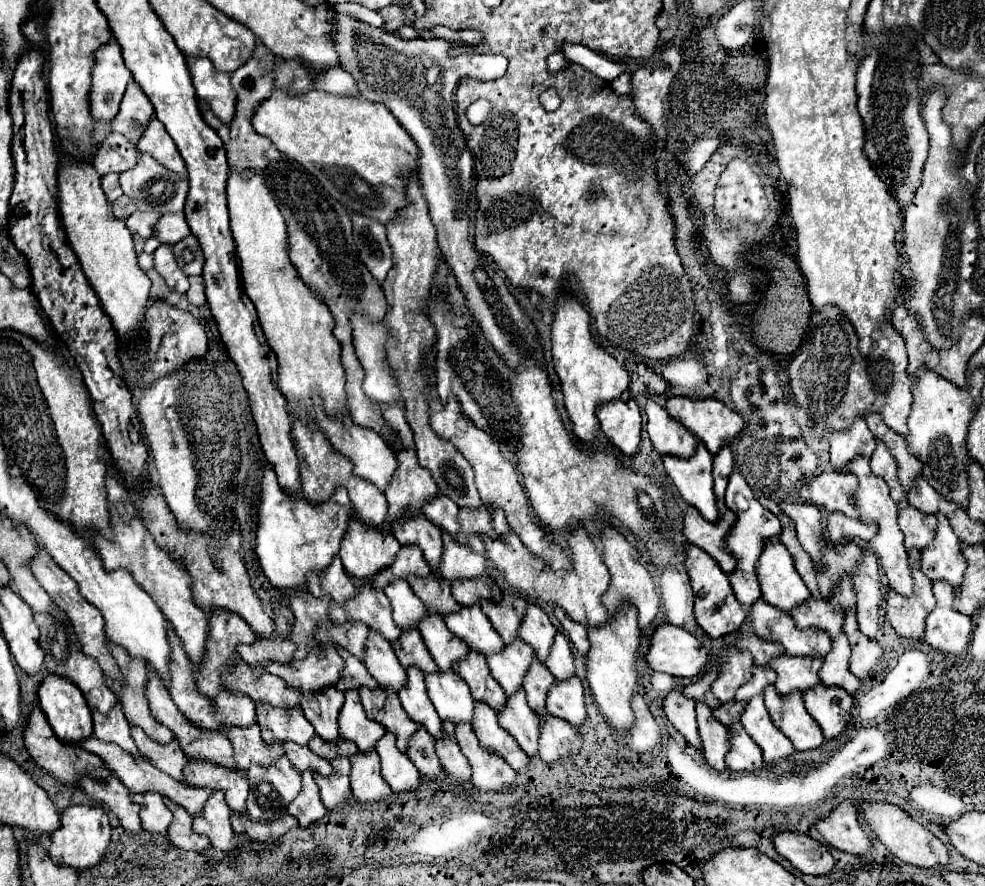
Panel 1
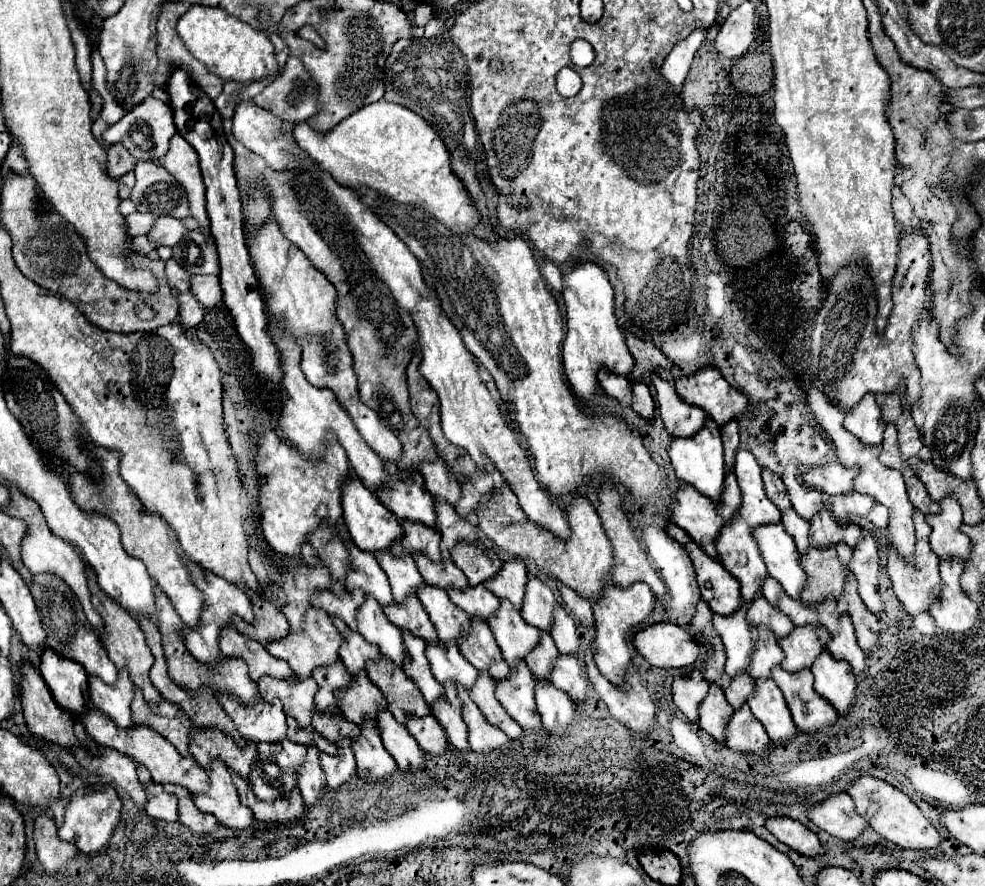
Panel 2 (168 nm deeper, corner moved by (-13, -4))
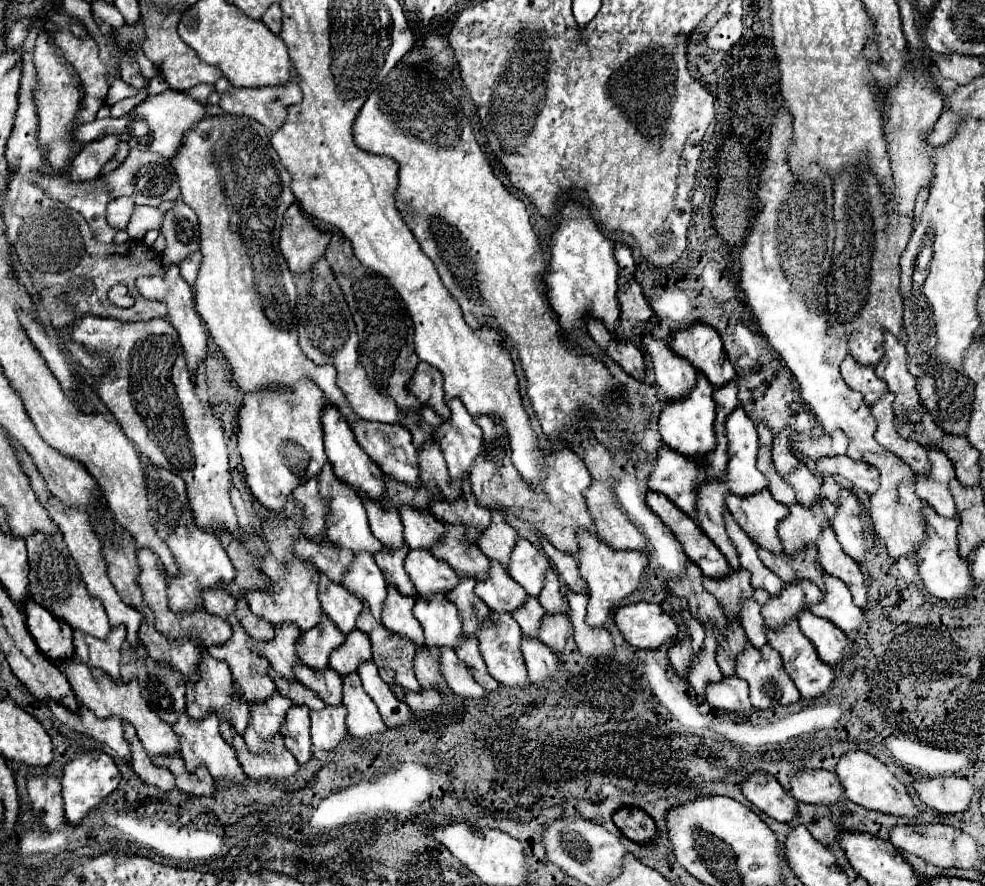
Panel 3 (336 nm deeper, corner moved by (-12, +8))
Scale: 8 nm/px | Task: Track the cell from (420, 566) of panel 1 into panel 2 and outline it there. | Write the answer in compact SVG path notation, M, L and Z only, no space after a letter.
M411 521L403 523L405 535L401 541L397 541L391 551L395 557L403 557L403 555L415 555L415 553L423 553L427 555L431 561L441 561L441 553L439 553L439 541L441 535L437 529L429 529L425 525L415 525Z

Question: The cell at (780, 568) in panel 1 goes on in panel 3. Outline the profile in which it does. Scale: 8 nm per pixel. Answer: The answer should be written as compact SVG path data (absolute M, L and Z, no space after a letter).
M764 489L764 493L752 493L752 497L736 497L728 493L726 507L754 543L772 553L780 553L782 545L776 525L788 515L788 507L776 503L768 489Z

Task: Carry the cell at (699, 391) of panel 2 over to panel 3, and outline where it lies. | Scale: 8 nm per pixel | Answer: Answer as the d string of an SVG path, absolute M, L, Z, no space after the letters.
M696 321L686 329L672 331L668 335L668 345L676 355L688 359L694 369L704 373L714 387L736 379L736 371L728 361L722 339L714 327Z

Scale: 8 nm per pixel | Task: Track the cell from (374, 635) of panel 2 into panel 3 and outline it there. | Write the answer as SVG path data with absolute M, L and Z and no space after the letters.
M370 553L354 555L352 569L348 569L348 573L344 575L342 585L356 593L360 599L366 599L372 615L380 621L382 605L386 599L386 581Z

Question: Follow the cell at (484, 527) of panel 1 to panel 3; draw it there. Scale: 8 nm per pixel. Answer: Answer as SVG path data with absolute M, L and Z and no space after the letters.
M452 401L448 407L450 421L442 421L436 427L436 443L444 453L450 477L462 479L482 451L482 429L460 401Z

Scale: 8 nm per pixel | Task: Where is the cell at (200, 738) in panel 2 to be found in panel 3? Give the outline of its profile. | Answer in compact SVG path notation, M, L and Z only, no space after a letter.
M200 649L200 655L200 673L196 673L192 681L186 681L186 713L198 719L212 709L220 719L230 721L238 733L244 733L250 717L250 705L244 705L244 701L236 701L236 697L232 697L232 671L228 665L224 665L224 661L216 661L212 655L208 655L206 649Z

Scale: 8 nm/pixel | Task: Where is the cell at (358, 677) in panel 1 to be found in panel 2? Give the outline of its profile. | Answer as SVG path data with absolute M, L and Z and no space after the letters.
M333 619L333 623L337 625L341 637L343 637L343 645L339 649L339 657L345 665L345 669L349 671L351 677L357 677L357 673L365 671L367 667L367 661L379 661L381 653L375 645L371 643L365 643L363 637L355 631L351 631L343 621L339 619Z

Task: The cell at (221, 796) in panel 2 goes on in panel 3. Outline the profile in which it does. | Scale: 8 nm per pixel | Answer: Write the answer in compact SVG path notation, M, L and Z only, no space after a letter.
M186 713L180 717L180 721L172 727L174 733L180 737L182 745L182 757L186 761L188 771L194 771L198 763L204 763L214 779L226 779L226 781L244 781L244 773L240 769L240 763L236 761L236 751L230 743L224 741L220 733L220 719L214 713L208 713L208 717L202 717L200 721L192 721Z

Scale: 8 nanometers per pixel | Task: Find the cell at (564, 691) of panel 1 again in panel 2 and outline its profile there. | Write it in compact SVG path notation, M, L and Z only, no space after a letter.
M559 655L553 667L551 683L557 689L565 691L575 703L585 703L585 699L589 699L587 697L587 677L575 655L569 655L569 657Z

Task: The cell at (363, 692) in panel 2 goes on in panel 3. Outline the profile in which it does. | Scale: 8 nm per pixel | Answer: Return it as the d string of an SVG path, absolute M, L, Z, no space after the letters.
M356 627L352 633L348 633L348 637L344 637L344 645L332 653L328 665L344 677L352 671L358 671L358 665L362 661L372 661L372 651L368 635Z

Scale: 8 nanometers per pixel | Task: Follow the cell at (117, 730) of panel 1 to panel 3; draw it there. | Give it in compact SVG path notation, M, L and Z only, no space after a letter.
M118 625L116 629L110 629L108 637L104 641L98 641L98 637L88 637L86 633L76 633L72 637L72 643L76 645L76 657L86 663L88 667L100 667L104 669L112 679L120 679L120 645L126 639L124 625Z

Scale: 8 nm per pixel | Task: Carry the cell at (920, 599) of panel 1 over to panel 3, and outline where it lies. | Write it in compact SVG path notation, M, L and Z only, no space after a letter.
M890 451L864 453L864 461L868 461L870 465L874 465L880 471L880 487L876 493L870 495L870 515L872 515L874 527L878 531L878 535L884 537L890 557L894 557L894 559L910 557L926 537L924 519L920 517L920 509L926 503L914 493L916 475L900 457L896 457Z

